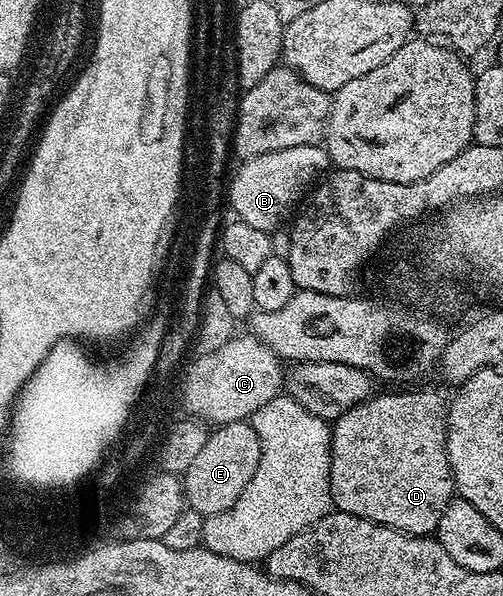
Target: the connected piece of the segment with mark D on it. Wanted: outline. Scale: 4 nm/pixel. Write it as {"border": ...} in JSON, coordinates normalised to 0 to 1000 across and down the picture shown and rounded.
{"border":[[[811,651],[805,661],[755,661],[732,668],[720,678],[696,685],[672,703],[658,710],[660,716],[660,770],[656,772],[656,826],[660,846],[668,856],[688,859],[696,866],[726,869],[738,876],[759,879],[767,886],[783,886],[801,896],[829,899],[865,898],[871,879],[879,872],[879,859],[899,844],[903,834],[903,810],[899,787],[891,770],[891,681],[887,668],[865,661],[859,654],[827,654],[835,651]]]}

